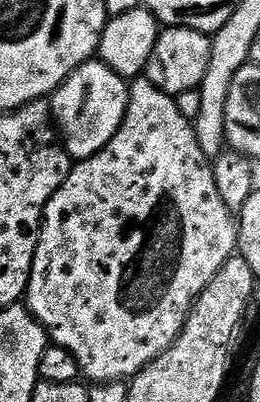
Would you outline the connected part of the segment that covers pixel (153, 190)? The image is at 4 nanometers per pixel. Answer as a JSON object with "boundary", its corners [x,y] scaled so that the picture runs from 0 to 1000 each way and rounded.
{"boundary":[[[546,189],[496,214],[496,256],[488,259],[488,279],[473,308],[458,318],[458,328],[442,328],[442,338],[404,366],[388,371],[358,393],[319,393],[292,405],[296,415],[269,428],[250,443],[250,455],[208,478],[188,493],[188,505],[169,505],[165,540],[158,545],[158,595],[142,609],[142,624],[127,639],[127,672],[112,682],[112,719],[104,724],[104,769],[162,811],[173,813],[185,838],[200,843],[215,858],[238,861],[258,876],[273,876],[273,886],[288,886],[288,896],[304,905],[304,915],[319,923],[323,938],[346,940],[346,953],[400,955],[408,950],[462,950],[469,945],[508,943],[531,920],[573,908],[592,891],[604,888],[604,851],[588,851],[588,861],[573,861],[573,871],[558,871],[558,861],[542,861],[542,851],[527,851],[527,771],[558,771],[558,761],[573,761],[573,751],[588,751],[588,731],[604,731],[604,711],[619,711],[619,701],[635,701],[635,692],[650,692],[650,662],[665,662],[665,652],[681,652],[681,562],[696,562],[696,552],[727,552],[727,542],[681,542],[681,532],[696,532],[696,512],[665,512],[665,493],[696,493],[696,483],[727,483],[727,473],[742,473],[742,463],[712,463],[712,443],[696,443],[696,423],[712,423],[712,403],[727,403],[727,393],[758,393],[758,366],[765,348],[746,328],[731,296],[696,286],[681,266],[681,246],[669,236],[635,234],[612,219],[596,219],[596,209],[581,209],[569,194]]]}

